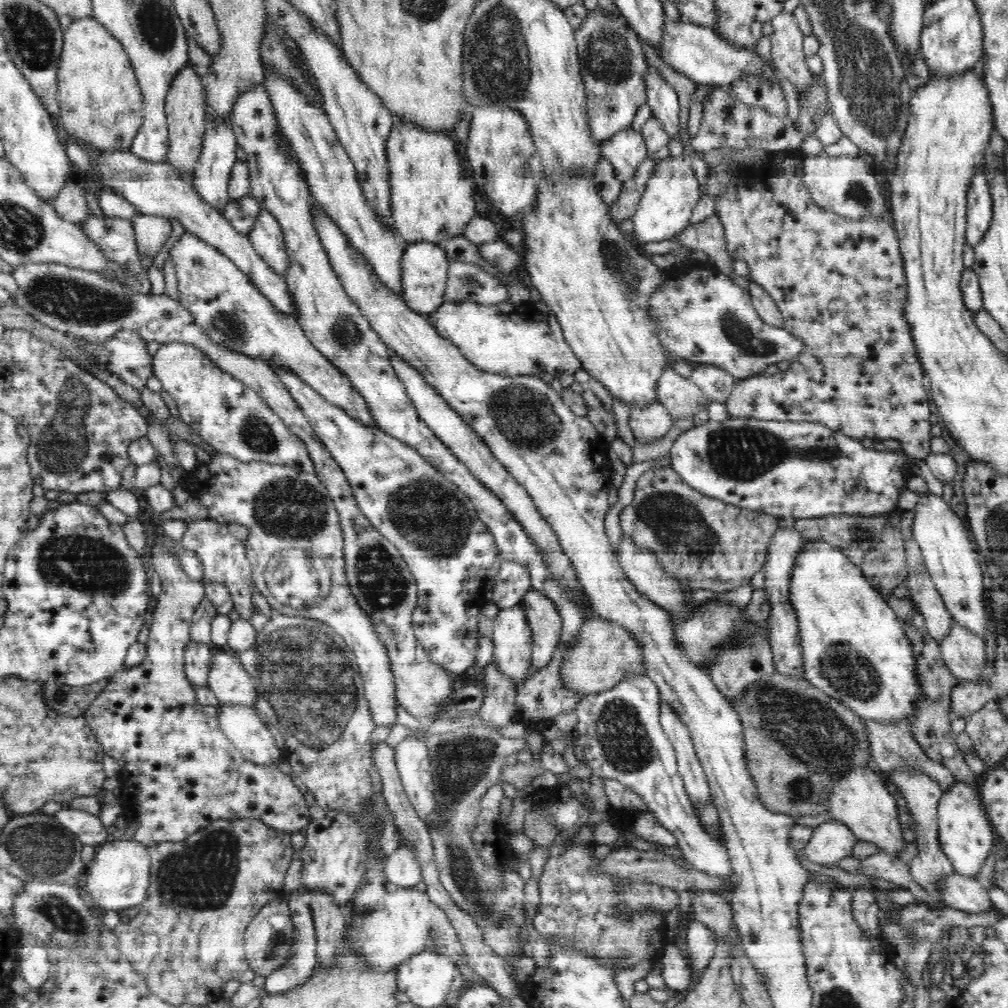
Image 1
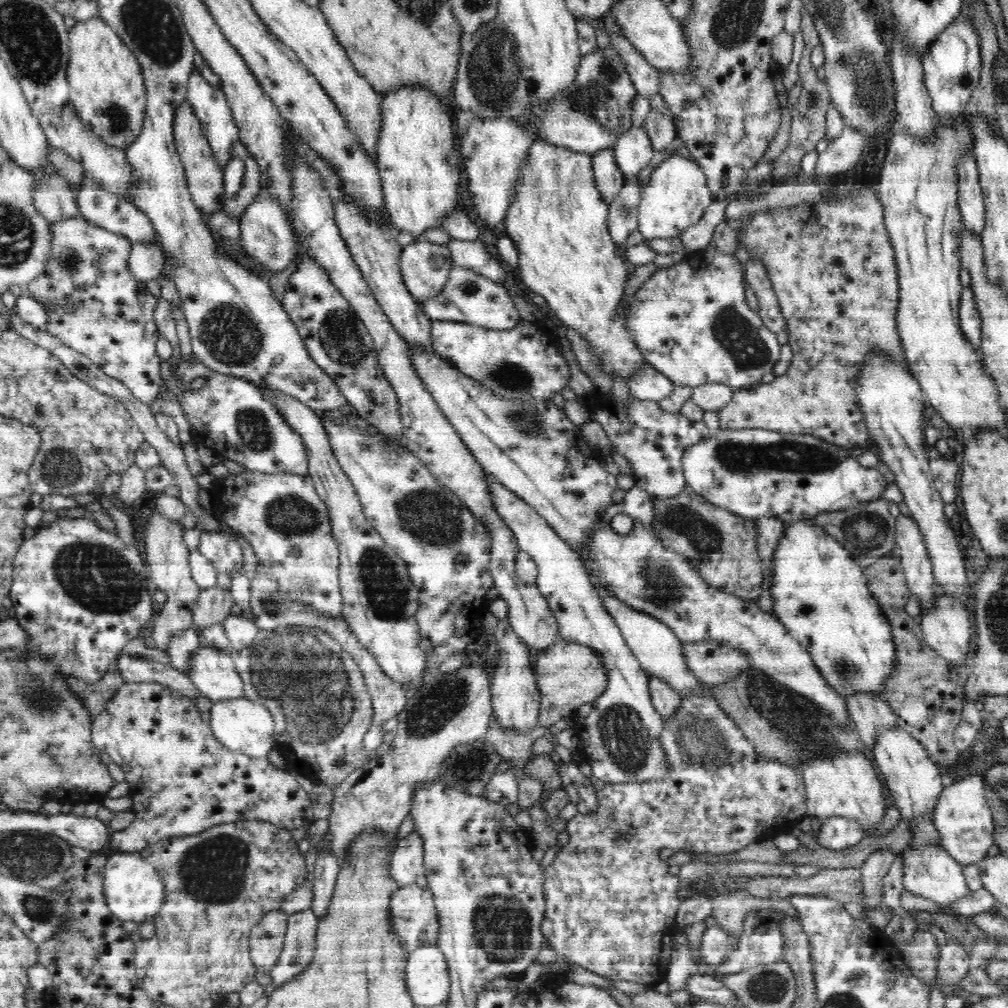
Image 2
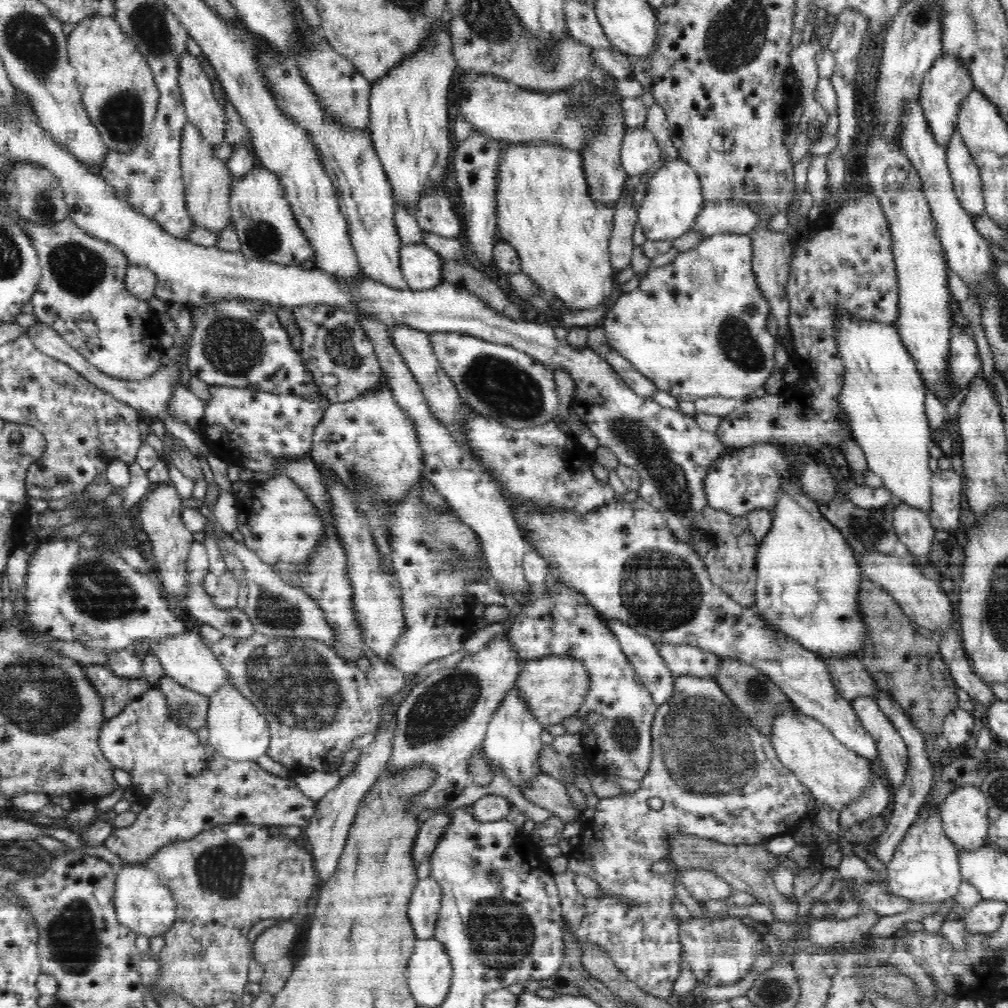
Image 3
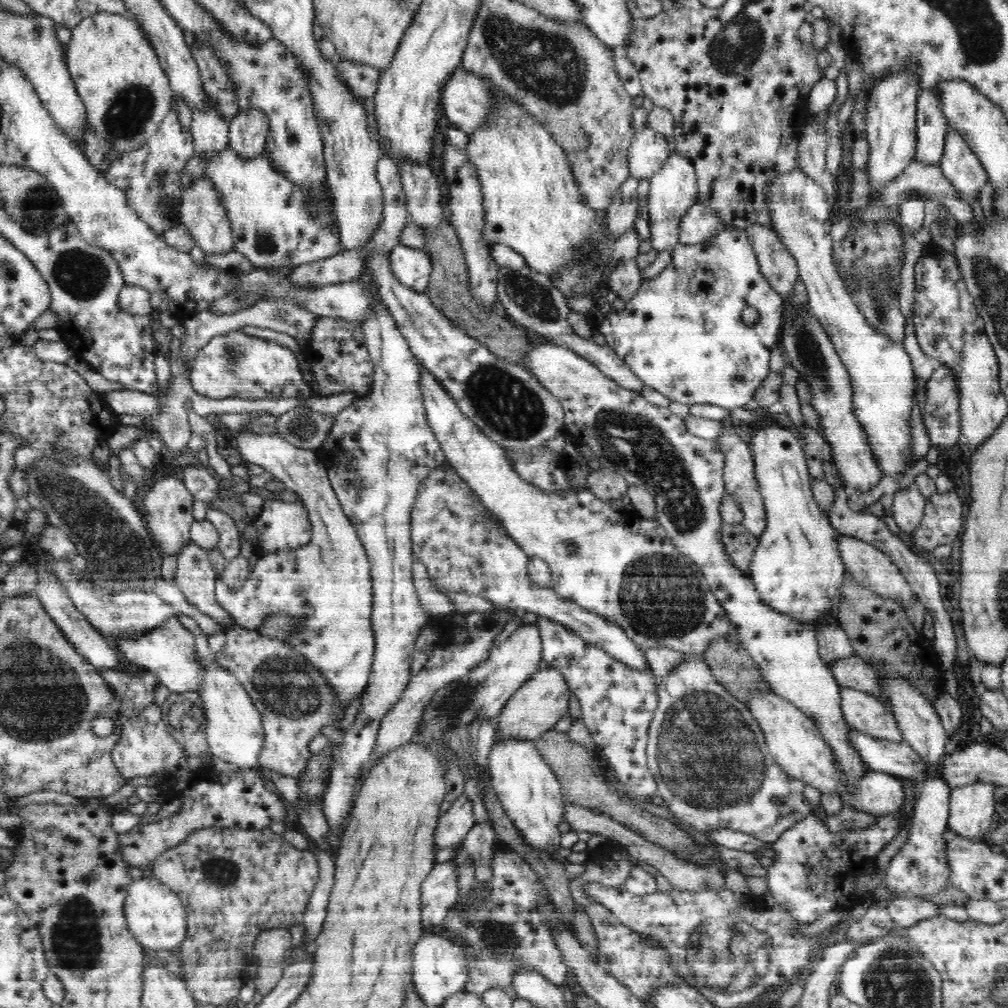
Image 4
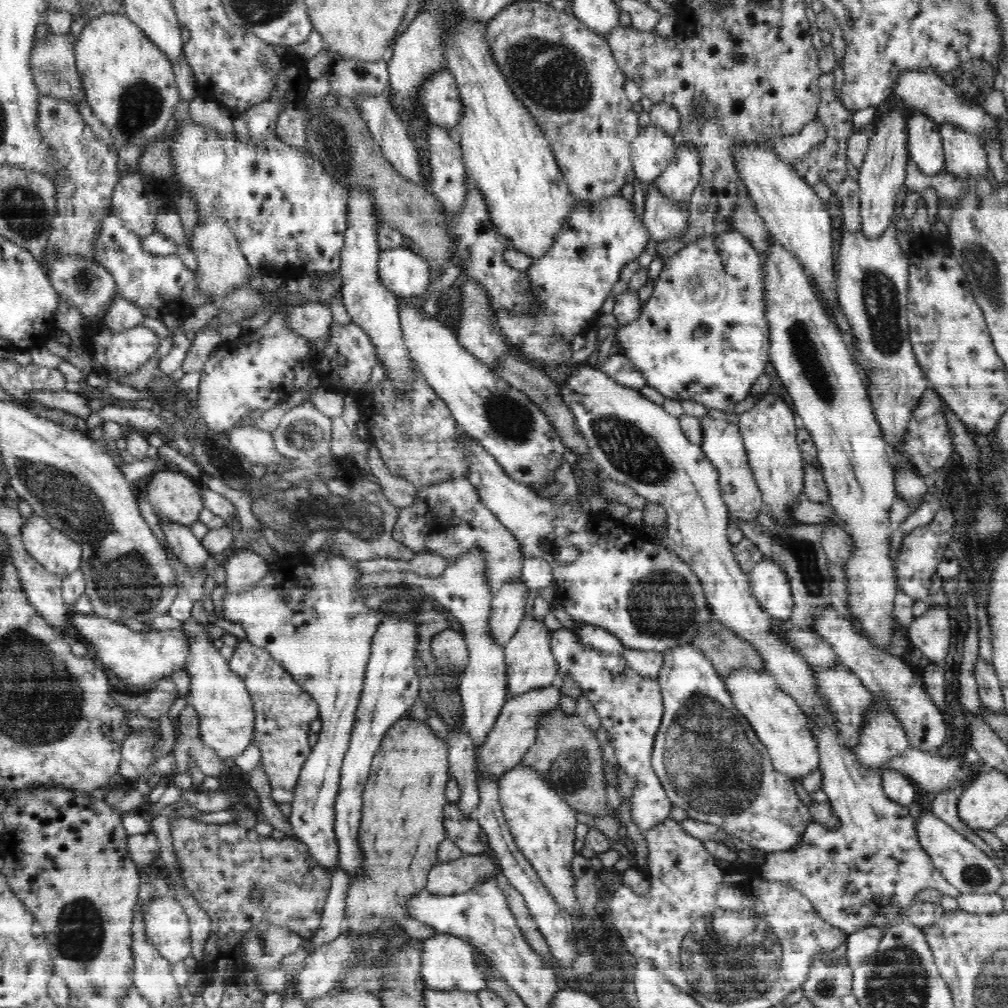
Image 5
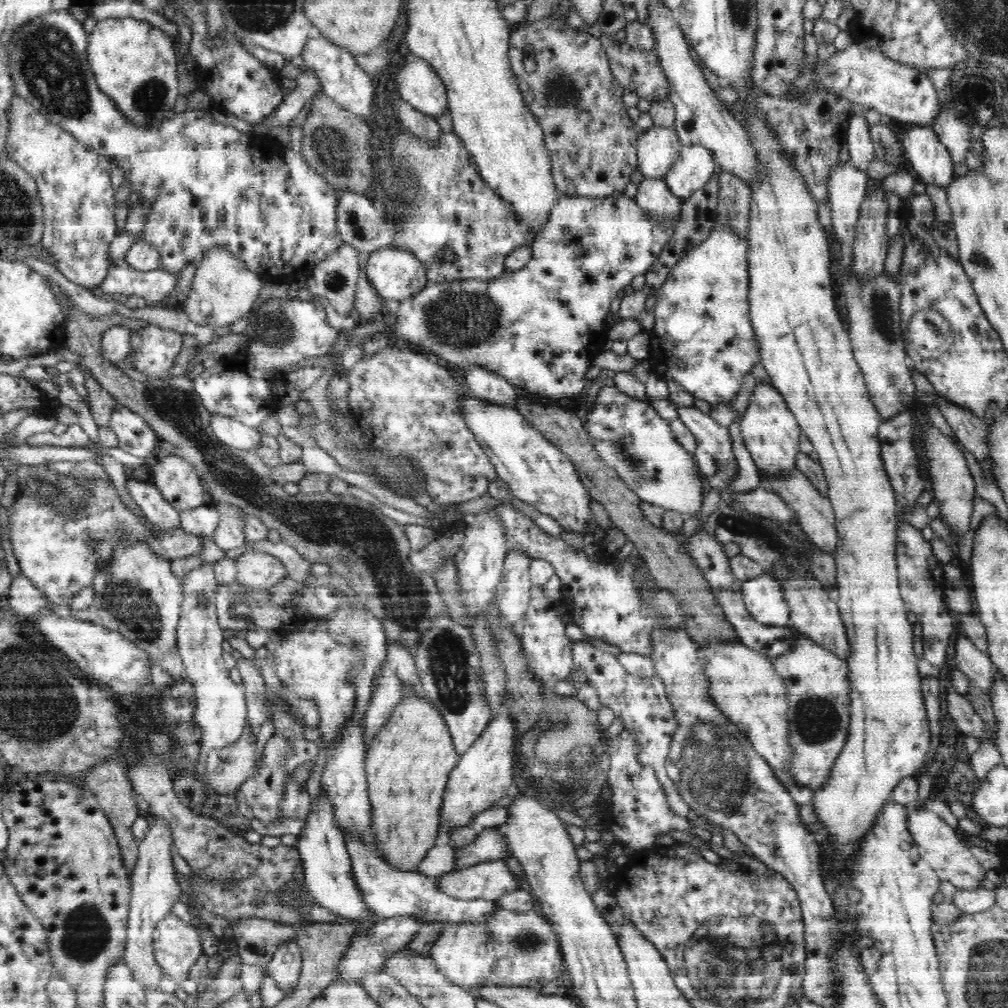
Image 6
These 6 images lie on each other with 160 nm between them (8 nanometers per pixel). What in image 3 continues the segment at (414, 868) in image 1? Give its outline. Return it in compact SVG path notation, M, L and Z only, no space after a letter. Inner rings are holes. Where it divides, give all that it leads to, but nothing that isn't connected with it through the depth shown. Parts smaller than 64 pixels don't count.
M452 811L434 814L422 822L416 838L416 844L414 844L414 850L412 850L412 856L415 858L417 866L427 860L430 854L435 851L440 837L444 834L451 821Z

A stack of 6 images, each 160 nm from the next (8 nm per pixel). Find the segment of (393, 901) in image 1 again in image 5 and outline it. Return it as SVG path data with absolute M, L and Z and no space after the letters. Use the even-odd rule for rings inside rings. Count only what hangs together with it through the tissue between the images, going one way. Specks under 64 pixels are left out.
M485 853L479 855L463 854L458 860L446 864L438 863L428 873L425 889L430 894L450 896L468 892L480 882L486 882L496 874L493 858Z

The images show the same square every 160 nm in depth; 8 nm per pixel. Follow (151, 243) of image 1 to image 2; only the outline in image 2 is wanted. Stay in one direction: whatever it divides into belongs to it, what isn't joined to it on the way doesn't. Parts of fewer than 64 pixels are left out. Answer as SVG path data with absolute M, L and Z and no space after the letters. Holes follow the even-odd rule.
M139 245L129 254L129 269L136 279L146 283L157 280L164 270L163 253L158 245Z

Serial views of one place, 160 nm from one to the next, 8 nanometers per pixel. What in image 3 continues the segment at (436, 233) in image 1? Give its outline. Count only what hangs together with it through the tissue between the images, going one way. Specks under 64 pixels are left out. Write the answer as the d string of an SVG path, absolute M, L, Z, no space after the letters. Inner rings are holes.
M444 26L442 30L432 30L432 42L426 48L420 48L416 54L411 54L402 60L400 64L396 65L386 76L380 80L373 82L371 85L371 128L369 135L377 155L379 156L380 163L383 165L383 170L386 172L386 177L390 182L393 190L393 197L395 202L405 202L407 208L412 210L416 209L416 204L422 198L422 192L426 186L442 186L444 175L448 169L448 160L450 160L450 151L452 151L452 142L450 141L450 118L448 117L448 88L450 82L454 78L454 68L458 68L457 62L454 62L453 52L450 52L450 41L452 40L452 32L448 32L448 28Z

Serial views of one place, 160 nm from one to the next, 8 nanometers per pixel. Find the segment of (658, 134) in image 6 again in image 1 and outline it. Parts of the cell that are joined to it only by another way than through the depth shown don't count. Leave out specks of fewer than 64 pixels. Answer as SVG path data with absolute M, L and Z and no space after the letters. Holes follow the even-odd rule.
M630 128L604 142L601 154L614 166L616 177L624 182L630 181L639 165L650 156L647 149L641 132Z

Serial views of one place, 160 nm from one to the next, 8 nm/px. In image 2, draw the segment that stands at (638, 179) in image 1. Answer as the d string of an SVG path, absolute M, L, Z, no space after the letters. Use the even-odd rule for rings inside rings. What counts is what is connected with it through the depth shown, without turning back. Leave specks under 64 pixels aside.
M624 186L609 204L607 216L608 231L617 248L624 250L628 236L637 230L638 205L643 189L638 186Z

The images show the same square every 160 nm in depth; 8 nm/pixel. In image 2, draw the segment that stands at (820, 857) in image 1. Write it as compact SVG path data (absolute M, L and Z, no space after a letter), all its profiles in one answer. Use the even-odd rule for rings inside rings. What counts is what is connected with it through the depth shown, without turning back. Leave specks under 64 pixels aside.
M837 816L823 820L815 839L824 848L843 851L858 844L864 836L865 832L858 820Z

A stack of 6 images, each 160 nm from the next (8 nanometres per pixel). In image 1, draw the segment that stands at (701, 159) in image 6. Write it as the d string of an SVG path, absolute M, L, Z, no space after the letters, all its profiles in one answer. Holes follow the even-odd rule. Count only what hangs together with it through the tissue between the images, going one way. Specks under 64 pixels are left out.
M674 156L662 160L654 170L637 211L633 214L633 234L641 243L661 242L682 233L690 224L692 210L704 194L696 179L689 156Z

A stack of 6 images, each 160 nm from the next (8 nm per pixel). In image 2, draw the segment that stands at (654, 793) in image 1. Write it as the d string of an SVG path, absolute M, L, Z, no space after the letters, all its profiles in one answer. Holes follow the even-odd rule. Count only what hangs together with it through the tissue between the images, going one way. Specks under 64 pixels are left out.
M490 474L488 483L492 487L492 499L499 516L515 533L519 550L527 552L537 564L535 586L544 596L556 621L557 636L566 643L589 648L604 665L604 692L596 700L577 708L572 718L572 730L580 739L579 755L591 766L590 775L620 786L664 777L667 764L660 742L664 724L652 704L648 674L624 641L619 626L608 613L584 566L581 566L580 558L528 503L517 498L512 491L505 490Z

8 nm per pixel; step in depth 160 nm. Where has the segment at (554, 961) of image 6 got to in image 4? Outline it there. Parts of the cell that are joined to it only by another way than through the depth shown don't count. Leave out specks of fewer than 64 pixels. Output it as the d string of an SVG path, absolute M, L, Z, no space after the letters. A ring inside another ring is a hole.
M423 934L412 949L412 982L415 991L429 1007L441 1005L446 997L462 991L470 980L470 968L463 948L450 938L440 935Z

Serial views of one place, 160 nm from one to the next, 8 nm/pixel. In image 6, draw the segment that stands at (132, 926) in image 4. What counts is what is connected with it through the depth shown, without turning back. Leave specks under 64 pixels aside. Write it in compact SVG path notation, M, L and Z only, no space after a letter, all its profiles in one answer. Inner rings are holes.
M168 915L160 920L153 933L153 953L166 977L182 982L188 970L202 954L197 929L177 916Z

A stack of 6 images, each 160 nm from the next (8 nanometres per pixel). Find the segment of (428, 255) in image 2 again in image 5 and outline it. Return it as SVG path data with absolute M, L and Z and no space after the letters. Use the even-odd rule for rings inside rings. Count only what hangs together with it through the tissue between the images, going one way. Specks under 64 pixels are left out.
M406 247L380 252L377 278L398 298L414 297L428 288L431 269L426 259Z

